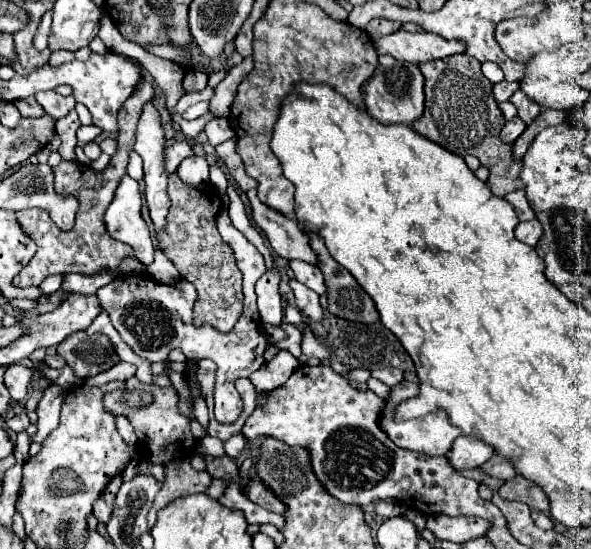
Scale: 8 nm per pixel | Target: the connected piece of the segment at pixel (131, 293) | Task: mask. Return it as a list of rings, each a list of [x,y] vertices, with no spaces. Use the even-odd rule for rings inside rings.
[[[223,210],[217,216],[217,228],[221,238],[233,248],[237,266],[243,274],[243,316],[237,326],[229,334],[219,334],[211,326],[195,328],[191,322],[191,310],[197,300],[197,290],[187,280],[179,280],[177,284],[161,284],[155,282],[153,276],[147,274],[119,274],[107,286],[97,290],[97,298],[101,306],[109,312],[115,330],[121,338],[143,358],[161,362],[167,360],[173,348],[179,348],[189,360],[209,358],[217,364],[217,382],[215,382],[215,418],[221,424],[231,424],[241,416],[243,400],[235,390],[235,380],[245,376],[249,378],[255,370],[263,366],[263,352],[267,350],[267,338],[261,332],[259,310],[255,304],[255,284],[265,274],[265,262],[261,252],[233,226],[229,214]]]

